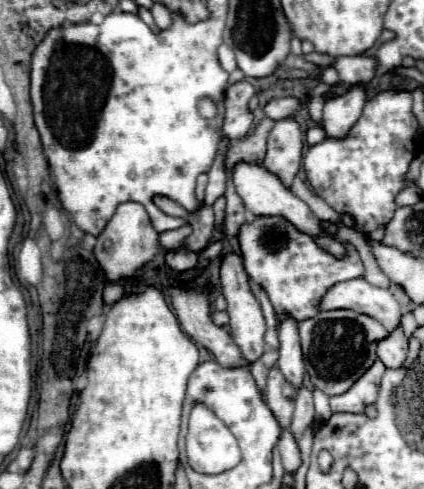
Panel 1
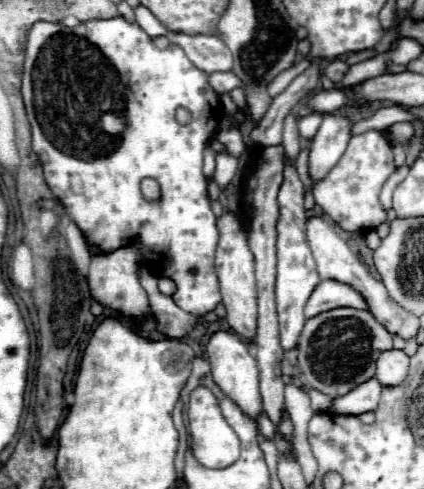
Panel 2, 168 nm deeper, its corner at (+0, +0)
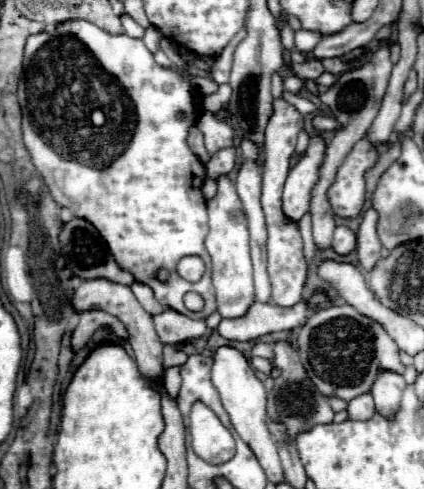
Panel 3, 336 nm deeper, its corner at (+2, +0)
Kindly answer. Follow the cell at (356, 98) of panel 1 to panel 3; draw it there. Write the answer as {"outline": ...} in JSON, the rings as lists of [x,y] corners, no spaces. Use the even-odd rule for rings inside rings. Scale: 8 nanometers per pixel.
{"outline":[[[315,136],[311,138],[311,144],[303,158],[297,160],[297,164],[291,166],[289,176],[285,180],[283,188],[283,214],[291,222],[299,222],[303,214],[309,210],[311,200],[311,188],[317,182],[319,166],[323,164],[325,156],[325,142]]]}

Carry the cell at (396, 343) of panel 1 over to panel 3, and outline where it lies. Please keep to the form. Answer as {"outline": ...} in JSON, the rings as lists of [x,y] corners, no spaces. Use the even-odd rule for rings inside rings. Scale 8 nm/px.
{"outline":[[[381,372],[371,388],[371,396],[375,400],[375,408],[381,416],[391,420],[401,404],[401,394],[405,390],[405,380],[397,372]]]}

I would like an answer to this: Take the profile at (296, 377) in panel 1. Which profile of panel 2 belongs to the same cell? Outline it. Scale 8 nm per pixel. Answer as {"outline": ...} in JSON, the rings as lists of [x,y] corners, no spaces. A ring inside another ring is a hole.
{"outline":[[[287,164],[285,168],[285,184],[281,186],[279,196],[279,208],[281,218],[277,222],[277,284],[275,284],[275,296],[277,296],[277,314],[279,314],[279,340],[283,350],[293,350],[297,346],[299,334],[305,326],[305,314],[303,308],[311,296],[311,292],[321,282],[315,260],[311,256],[311,250],[305,240],[305,188],[301,180],[297,178],[295,166]]]}

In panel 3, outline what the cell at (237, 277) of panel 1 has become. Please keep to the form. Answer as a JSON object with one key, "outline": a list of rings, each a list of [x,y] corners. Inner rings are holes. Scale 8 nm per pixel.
{"outline":[[[229,176],[217,178],[217,194],[207,200],[209,212],[209,234],[205,238],[205,248],[213,260],[213,286],[217,296],[217,312],[221,318],[239,318],[255,302],[253,294],[253,268],[249,256],[249,230],[241,200],[235,190],[235,182]]]}

